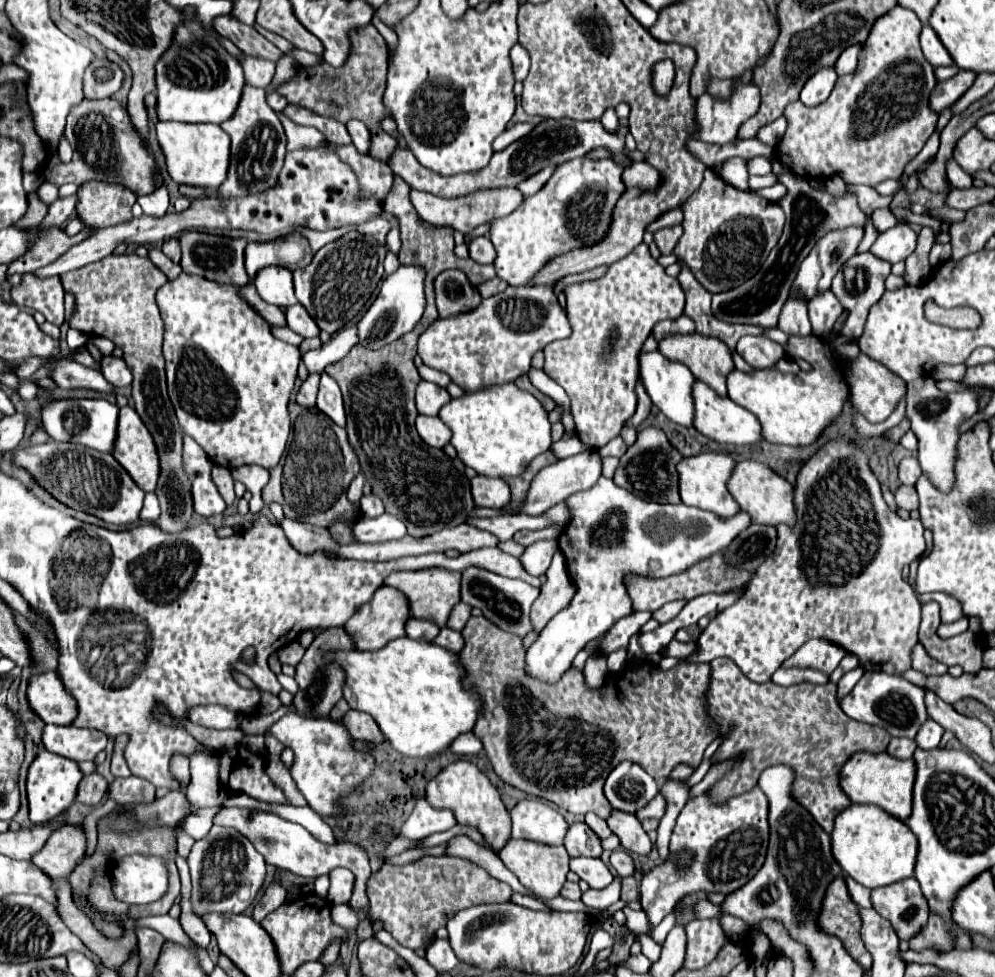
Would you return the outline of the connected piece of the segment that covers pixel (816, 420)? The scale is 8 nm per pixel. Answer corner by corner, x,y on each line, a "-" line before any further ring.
813,334
791,336
786,348
789,355
811,362
813,370
799,374
781,374
773,368
755,370
753,374
743,374
735,370
727,378
727,390
729,398
735,404
743,406
759,418
763,426
763,438
767,442
787,446
809,446
817,442
821,432
831,426
835,418
841,416
849,394
827,342

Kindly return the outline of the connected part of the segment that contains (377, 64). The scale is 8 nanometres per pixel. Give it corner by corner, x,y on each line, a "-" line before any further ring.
367,24
365,28
353,32
351,44
353,44
351,56
341,70
335,70
335,68
327,66
325,62
319,66
313,66
313,68
301,66
297,70
297,76
289,84
279,88
279,92
285,98
289,98
291,104
307,106
307,108
315,110
317,114
337,118
339,122
347,122
351,118
365,122
371,130
371,140
373,140
371,156
387,162
391,152
397,146
397,140
393,136
389,136
387,132
383,132
383,128
381,128
381,122
387,116
385,106
383,106
383,92
385,92
385,82
387,82
387,58
389,58
387,44
385,44
383,36
375,30
373,24

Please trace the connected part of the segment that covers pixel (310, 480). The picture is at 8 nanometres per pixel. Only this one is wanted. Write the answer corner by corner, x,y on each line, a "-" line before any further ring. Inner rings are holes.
297,402
289,404
291,436
281,462
269,470
269,482
263,488
263,502
279,502
287,516
313,526
329,526
339,516
353,516
347,500
347,486
359,474
359,460
347,442
345,428
337,426
319,410
305,410

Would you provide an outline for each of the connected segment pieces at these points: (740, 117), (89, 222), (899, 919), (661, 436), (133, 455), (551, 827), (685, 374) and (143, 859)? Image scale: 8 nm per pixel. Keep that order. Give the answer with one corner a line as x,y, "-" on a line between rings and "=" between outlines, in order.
739,76
733,80
733,94
727,100
717,100
711,94
703,94
697,100
697,124
699,132
695,134
697,140
711,142
711,144
725,144
737,136
741,124
757,112
759,108
759,88
753,82
743,82
=
89,180
77,190
77,216
89,228
105,228
131,220
131,206
137,194
127,186
=
915,878
875,888
871,902
873,908
891,922
901,940
911,940
927,926
929,906
=
649,426
637,434
637,442
629,446
627,452
621,456
615,472
615,484
631,490
639,498
647,498
663,504
679,504
681,496
679,496
677,464
681,460
683,460
681,452
671,446
667,434
655,426
=
129,405
119,411
117,444
113,456
131,474
141,490
155,492
161,470
159,454
151,432
=
521,800
509,810
513,820
513,838
539,842
545,846
561,846
569,830
565,818
541,800
=
659,350
649,352
649,354
639,354
639,372
641,372
641,380
643,386
647,390
647,394
651,396
653,404
673,422
681,424
681,426
693,426
693,418
695,418
695,404
693,404
693,384
695,384
695,376
691,374
691,370
687,366
683,366
681,362
671,362
667,358
663,358
663,354
=
133,854
111,870
115,896
125,904
149,904
167,892
167,868
161,858

